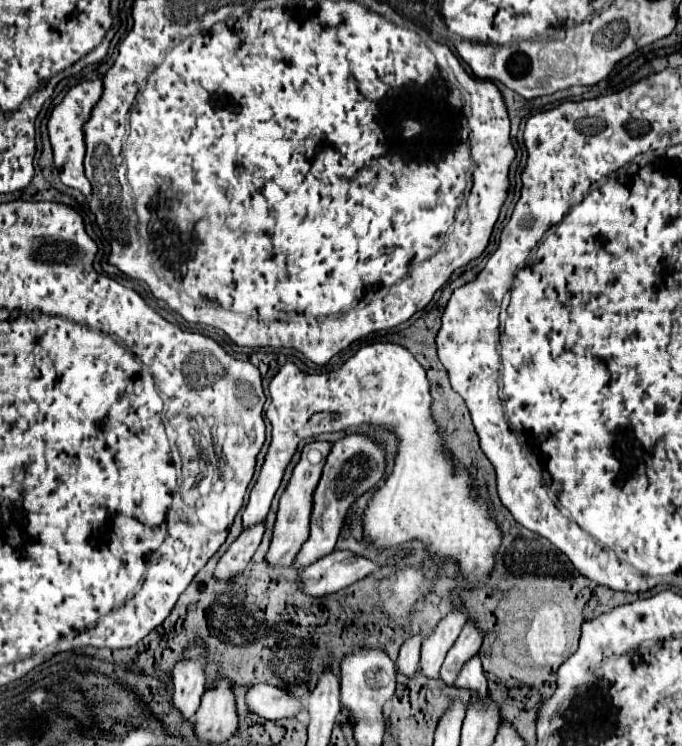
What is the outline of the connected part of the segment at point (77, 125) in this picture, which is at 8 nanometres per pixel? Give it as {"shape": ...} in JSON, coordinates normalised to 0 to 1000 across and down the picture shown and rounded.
{"shape":[[[122,109],[110,117],[101,119],[101,125],[95,127],[95,133],[78,146],[72,165],[69,165],[69,176],[72,176],[72,186],[75,186],[75,197],[78,197],[78,208],[81,208],[81,221],[87,227],[87,237],[95,248],[122,256],[125,261],[133,259],[133,248],[125,237],[122,229],[122,210],[125,210],[125,178],[122,178],[122,168],[130,162],[130,154],[142,138],[142,133],[148,133],[148,122],[151,122],[151,109]]]}

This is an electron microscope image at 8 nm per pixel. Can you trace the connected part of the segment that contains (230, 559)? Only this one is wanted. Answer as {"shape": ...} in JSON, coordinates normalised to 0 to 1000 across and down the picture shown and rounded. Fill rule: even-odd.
{"shape":[[[389,698],[374,701],[371,706],[359,706],[356,714],[339,728],[333,741],[324,747],[324,752],[315,763],[315,771],[321,776],[336,776],[336,773],[353,768],[362,760],[365,749],[371,747],[374,736],[380,733],[386,714],[389,714]]]}

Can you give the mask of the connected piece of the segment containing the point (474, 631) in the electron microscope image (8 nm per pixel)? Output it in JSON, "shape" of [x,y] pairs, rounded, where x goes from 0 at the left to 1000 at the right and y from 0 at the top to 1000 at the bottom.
{"shape":[[[682,835],[670,862],[658,870],[658,875],[655,875],[652,886],[650,886],[647,908],[650,908],[652,916],[664,916],[670,910],[670,902],[679,894],[679,889],[685,883],[691,883],[705,870],[705,862],[708,862],[705,843],[694,840],[694,835]]]}

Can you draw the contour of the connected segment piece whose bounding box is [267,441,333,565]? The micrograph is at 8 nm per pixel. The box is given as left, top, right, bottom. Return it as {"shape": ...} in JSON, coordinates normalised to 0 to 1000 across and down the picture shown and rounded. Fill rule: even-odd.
{"shape":[[[459,591],[444,599],[441,618],[430,629],[430,639],[409,672],[400,725],[397,725],[397,733],[391,741],[391,752],[397,757],[427,757],[435,739],[441,739],[441,728],[447,728],[447,723],[453,723],[453,690],[459,685],[459,653],[465,653],[465,642],[471,642],[471,631],[474,631],[477,615],[485,605],[485,597],[488,594],[482,594],[482,591]]]}

